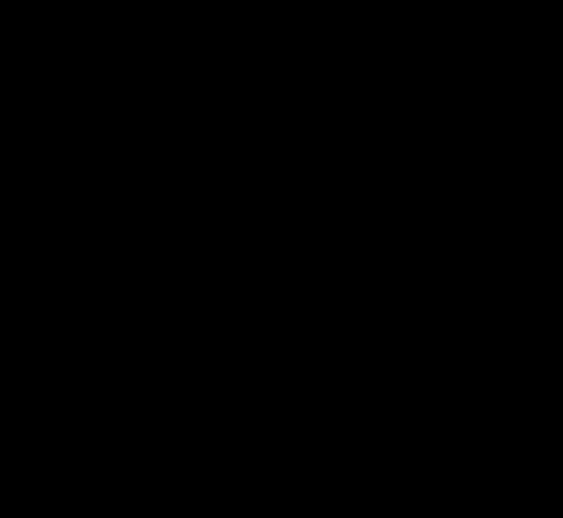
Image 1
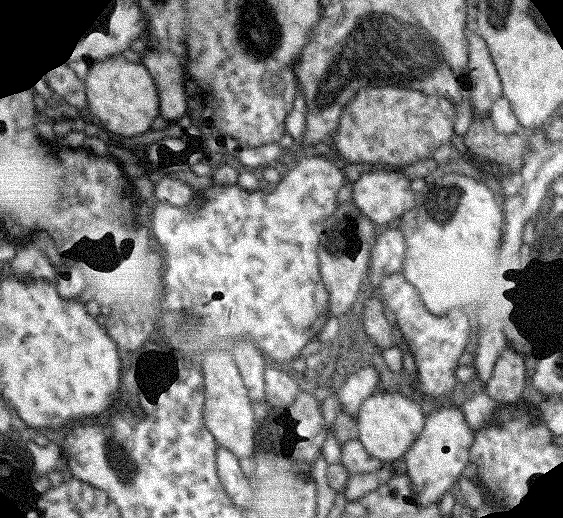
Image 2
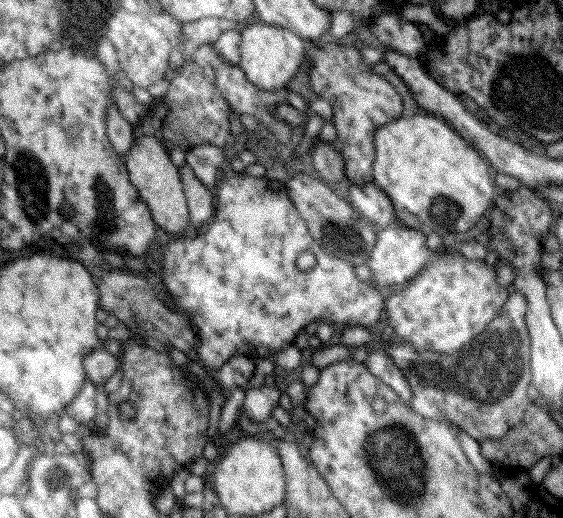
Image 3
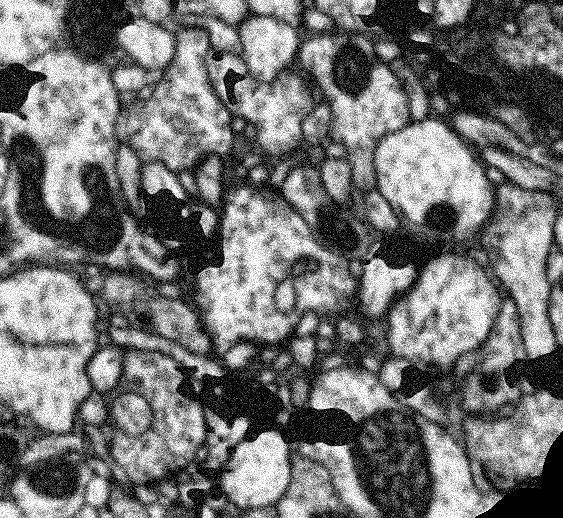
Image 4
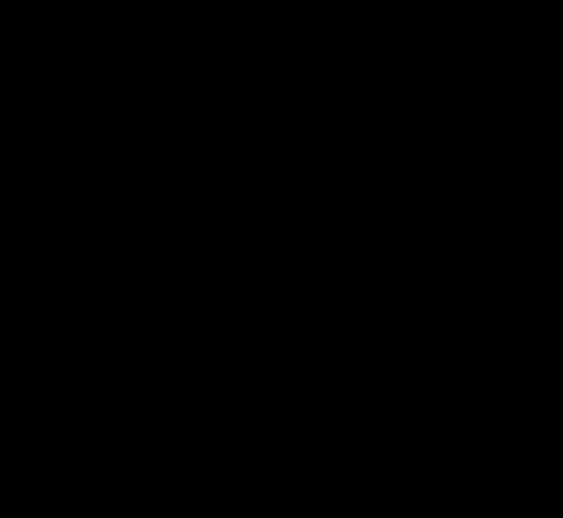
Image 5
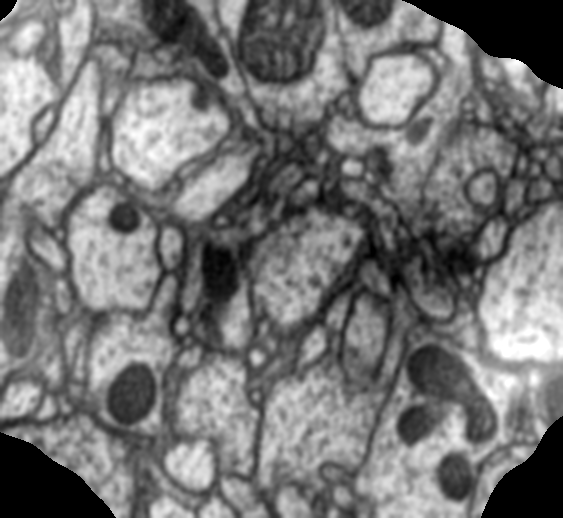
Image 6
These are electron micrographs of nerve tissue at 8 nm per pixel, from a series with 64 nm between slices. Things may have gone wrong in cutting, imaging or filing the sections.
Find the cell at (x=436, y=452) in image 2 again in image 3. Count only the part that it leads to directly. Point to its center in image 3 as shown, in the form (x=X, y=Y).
(x=278, y=0)

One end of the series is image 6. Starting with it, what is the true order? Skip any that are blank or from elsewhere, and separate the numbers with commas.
6, 4, 3, 2

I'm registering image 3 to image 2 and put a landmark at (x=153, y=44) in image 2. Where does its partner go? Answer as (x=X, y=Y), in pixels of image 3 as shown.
(x=305, y=508)

